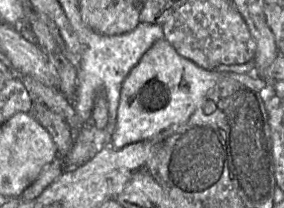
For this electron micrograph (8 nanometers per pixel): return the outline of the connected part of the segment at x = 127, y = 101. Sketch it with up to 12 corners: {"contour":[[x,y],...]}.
{"contour":[[158,40],[122,84],[112,146],[164,142],[221,78]]}

